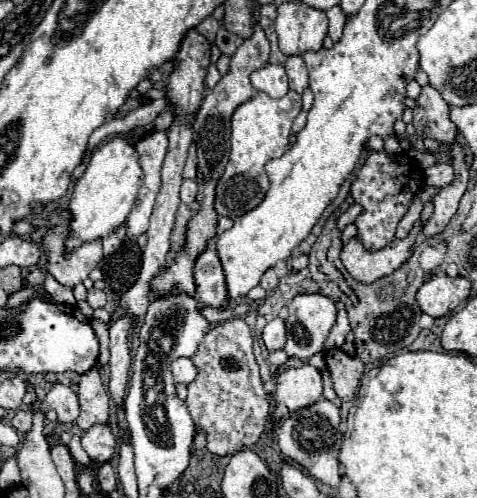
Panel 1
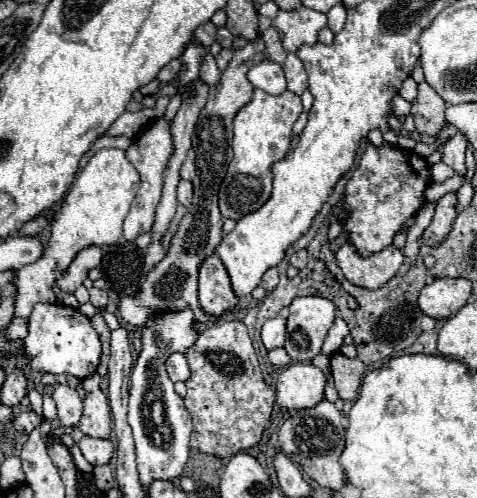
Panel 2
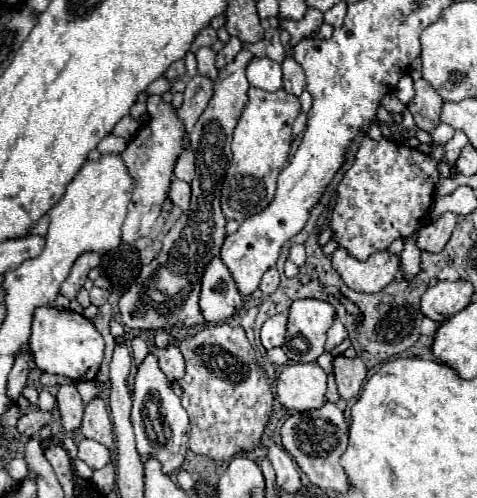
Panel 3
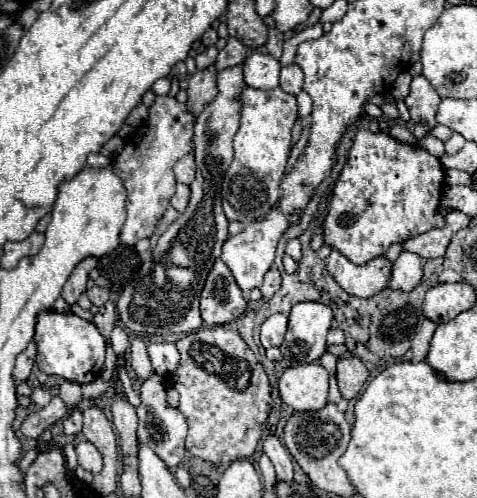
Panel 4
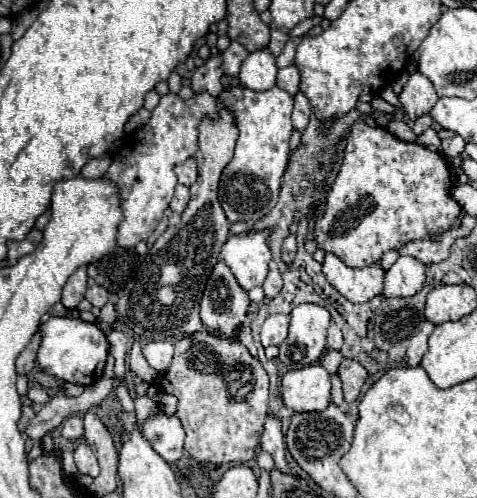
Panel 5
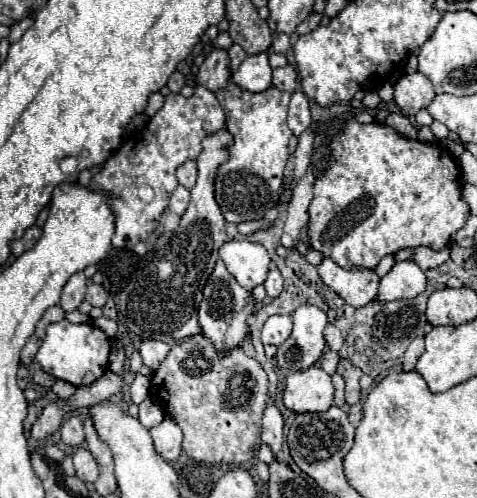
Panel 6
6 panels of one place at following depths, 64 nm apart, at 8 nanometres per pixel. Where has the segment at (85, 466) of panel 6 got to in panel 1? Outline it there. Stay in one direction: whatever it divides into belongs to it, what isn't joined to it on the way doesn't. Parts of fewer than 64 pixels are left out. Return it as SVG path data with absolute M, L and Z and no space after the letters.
M94 424L90 430L86 430L82 436L82 446L92 460L108 462L116 448L116 436L110 424Z

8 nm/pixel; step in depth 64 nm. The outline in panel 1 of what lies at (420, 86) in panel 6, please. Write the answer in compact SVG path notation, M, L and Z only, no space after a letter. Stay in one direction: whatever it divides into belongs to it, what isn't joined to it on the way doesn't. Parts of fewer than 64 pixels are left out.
M424 86L416 100L414 128L420 138L434 138L440 144L452 144L458 136L458 128L450 120L450 106L432 86Z

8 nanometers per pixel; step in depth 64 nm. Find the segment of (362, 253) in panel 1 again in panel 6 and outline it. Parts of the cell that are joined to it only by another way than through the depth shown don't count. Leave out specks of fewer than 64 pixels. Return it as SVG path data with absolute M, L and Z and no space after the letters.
M324 258L318 266L318 274L322 282L350 306L366 306L378 294L380 278L374 270L344 270L332 258Z

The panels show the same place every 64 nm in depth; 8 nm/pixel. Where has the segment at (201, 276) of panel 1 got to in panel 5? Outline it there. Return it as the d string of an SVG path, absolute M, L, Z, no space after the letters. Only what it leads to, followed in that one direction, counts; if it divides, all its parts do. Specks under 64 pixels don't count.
M218 260L218 264L214 266L214 270L206 282L202 302L200 302L200 318L202 318L204 326L210 332L222 332L224 336L236 336L236 328L242 324L248 306L250 306L248 294L240 288L240 284L236 282L230 268L222 260Z

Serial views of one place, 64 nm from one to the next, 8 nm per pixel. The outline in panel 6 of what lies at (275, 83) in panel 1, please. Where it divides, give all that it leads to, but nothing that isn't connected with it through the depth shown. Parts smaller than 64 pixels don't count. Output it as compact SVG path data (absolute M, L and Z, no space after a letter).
M262 52L262 54L248 56L234 72L232 80L248 92L268 90L272 86L272 66L268 62L268 54Z

